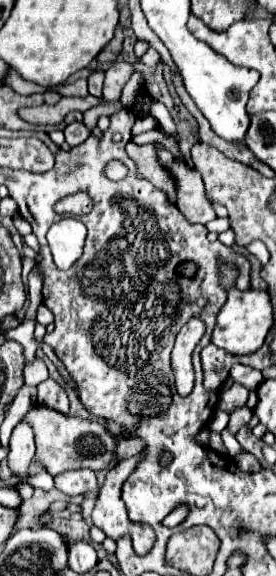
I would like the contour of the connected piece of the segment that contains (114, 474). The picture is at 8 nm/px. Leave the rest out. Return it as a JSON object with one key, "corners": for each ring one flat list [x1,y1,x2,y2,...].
{"corners":[[136,454,136,456,128,458,128,460,122,460,122,462,118,462,114,468,108,470,106,480,104,480,104,484,102,484,102,488,100,488,100,494,98,494,96,506,94,506,94,510,92,510,92,522,94,522,94,526,98,526,108,538,118,540,118,538,122,538,122,536,130,536,130,538,132,538,134,551,138,552,138,554,144,554,144,552,152,550,152,544,154,544,154,540,156,540,156,534,154,534,152,527,147,524,132,524,132,520,128,520,126,506,124,506,124,502,122,502,122,498,120,498,122,482,130,476,130,472,134,470,134,466,136,466,138,460,140,460,140,454]]}

